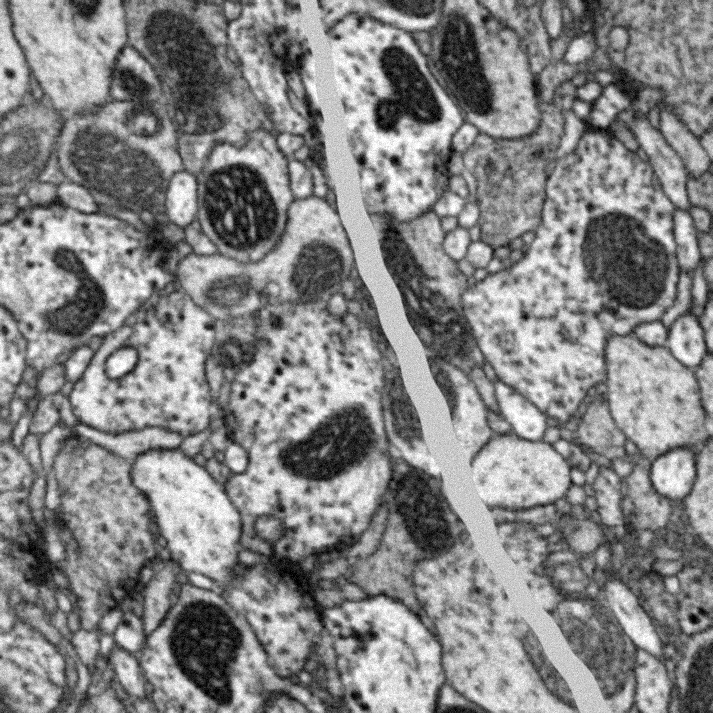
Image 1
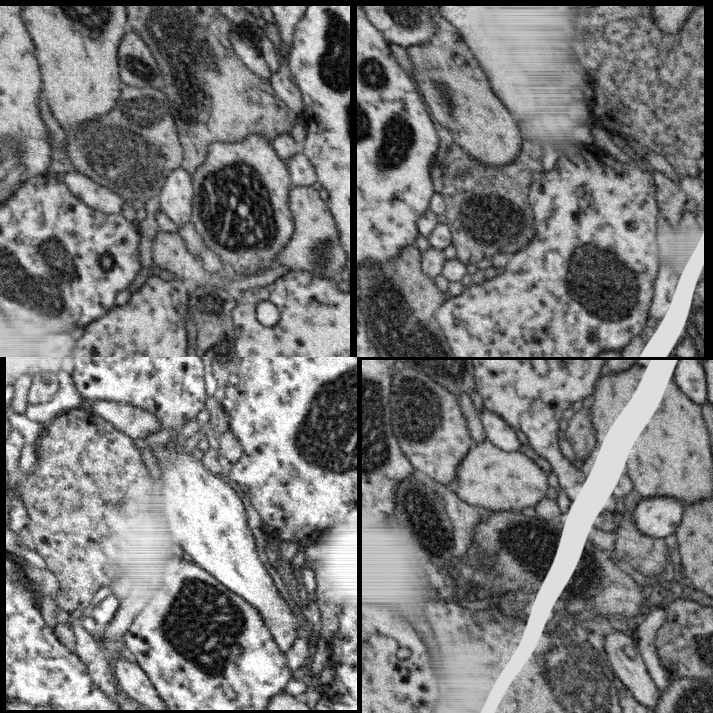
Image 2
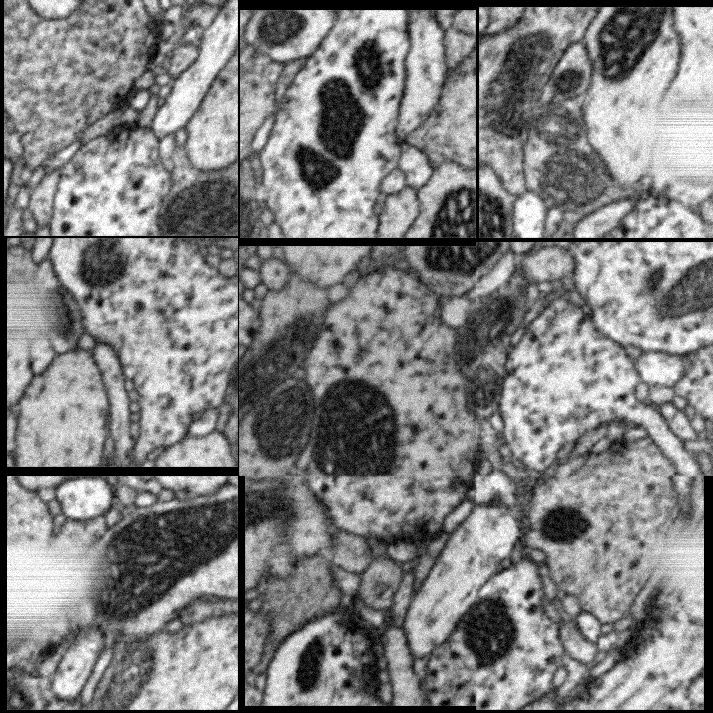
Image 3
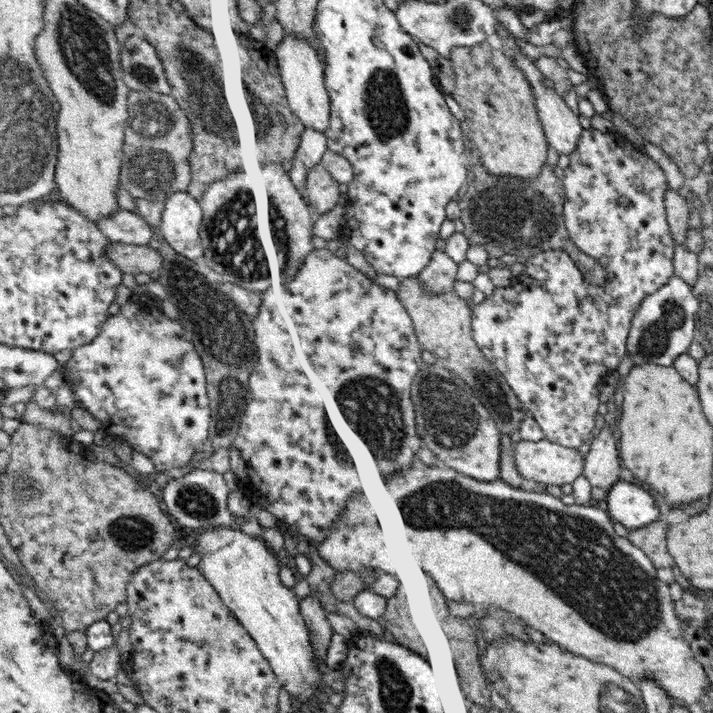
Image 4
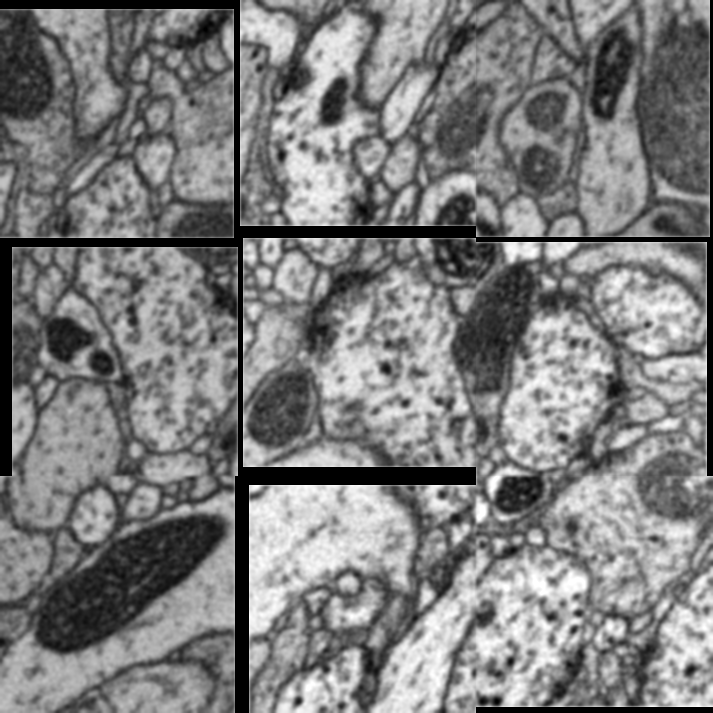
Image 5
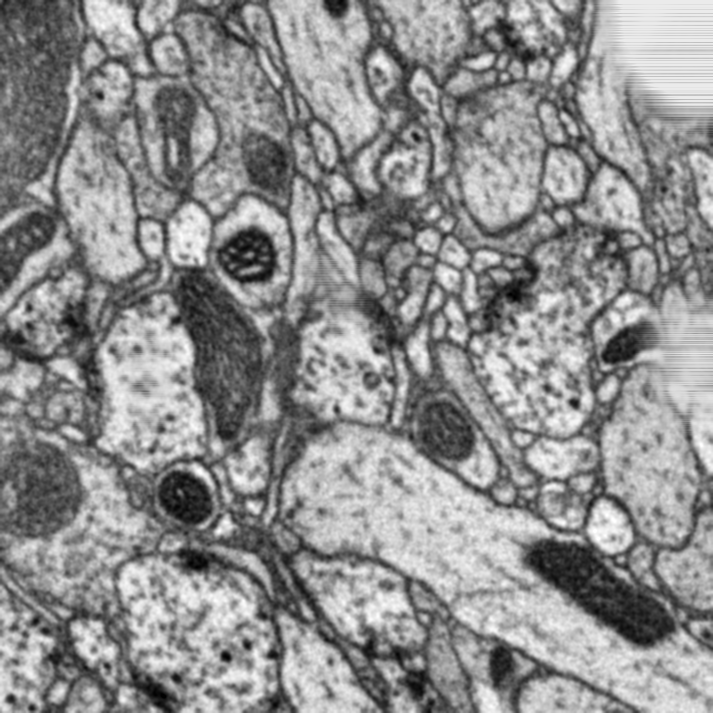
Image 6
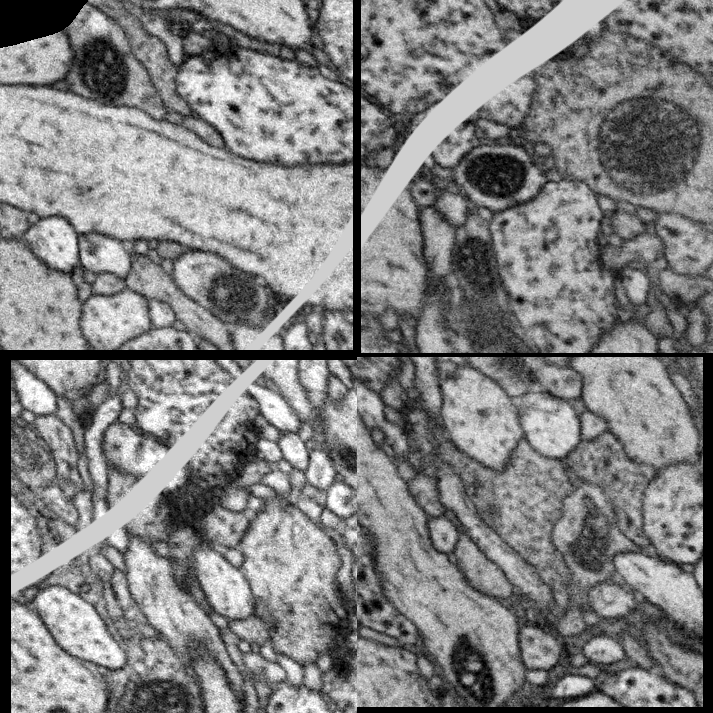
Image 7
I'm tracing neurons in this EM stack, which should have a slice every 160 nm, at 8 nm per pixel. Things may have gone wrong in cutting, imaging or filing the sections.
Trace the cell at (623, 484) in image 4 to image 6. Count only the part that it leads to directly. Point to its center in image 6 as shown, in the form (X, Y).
(608, 526)

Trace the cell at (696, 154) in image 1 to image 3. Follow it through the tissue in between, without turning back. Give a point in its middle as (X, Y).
(41, 200)

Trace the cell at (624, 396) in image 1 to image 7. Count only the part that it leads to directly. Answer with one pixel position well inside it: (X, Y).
(33, 313)

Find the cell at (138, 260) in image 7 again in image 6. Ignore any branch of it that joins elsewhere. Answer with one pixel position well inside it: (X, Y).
(456, 367)

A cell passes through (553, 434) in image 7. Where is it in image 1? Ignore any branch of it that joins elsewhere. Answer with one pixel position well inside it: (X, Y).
(183, 205)

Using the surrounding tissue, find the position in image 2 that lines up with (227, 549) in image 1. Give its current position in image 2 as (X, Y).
(225, 529)

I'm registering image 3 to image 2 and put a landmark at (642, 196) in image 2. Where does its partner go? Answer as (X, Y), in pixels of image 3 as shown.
(69, 176)

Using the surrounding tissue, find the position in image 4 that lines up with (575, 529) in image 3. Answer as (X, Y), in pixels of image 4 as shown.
(120, 536)

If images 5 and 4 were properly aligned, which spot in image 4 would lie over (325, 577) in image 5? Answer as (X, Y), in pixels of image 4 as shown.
(388, 571)

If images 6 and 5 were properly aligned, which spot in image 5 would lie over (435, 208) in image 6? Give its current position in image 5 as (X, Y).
(278, 196)

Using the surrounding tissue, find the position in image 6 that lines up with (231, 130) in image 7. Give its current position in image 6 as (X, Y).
(403, 591)

